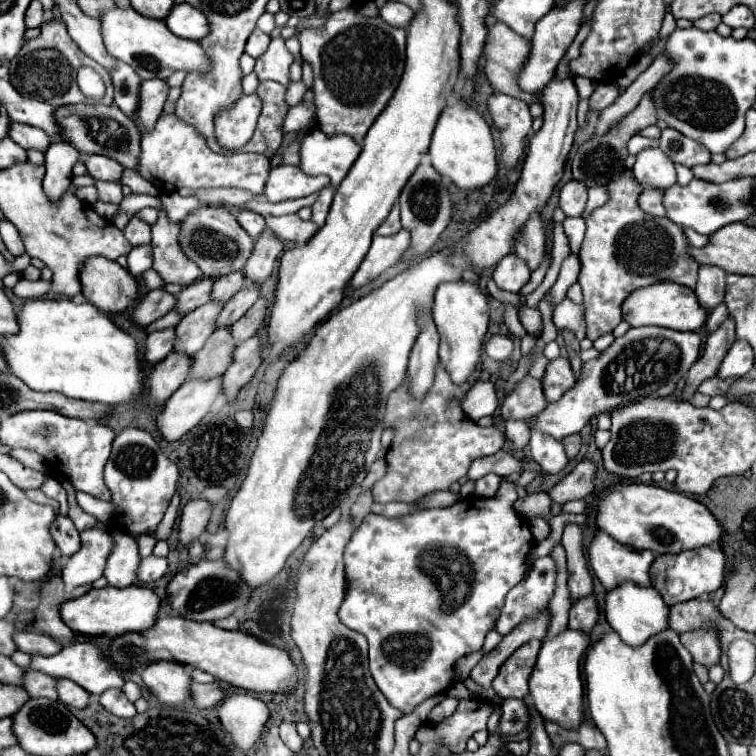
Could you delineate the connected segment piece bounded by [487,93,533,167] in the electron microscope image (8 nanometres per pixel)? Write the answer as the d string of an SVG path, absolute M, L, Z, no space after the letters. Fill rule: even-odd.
M503 93L491 95L487 103L495 125L501 131L503 163L505 167L513 167L523 155L525 141L531 131L533 117L529 113L529 105Z

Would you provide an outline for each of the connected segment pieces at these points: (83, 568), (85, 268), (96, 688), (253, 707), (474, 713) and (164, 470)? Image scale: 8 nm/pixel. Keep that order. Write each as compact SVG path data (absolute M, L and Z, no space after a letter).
M91 527L81 531L81 549L67 561L63 569L63 583L69 587L93 583L103 575L111 551L113 537L107 529Z
M89 257L79 269L79 281L85 301L105 313L121 313L137 299L137 279L117 261Z
M75 641L75 643L67 645L67 649L61 649L57 655L51 655L51 657L33 655L29 669L41 671L53 679L71 679L73 683L81 685L87 693L93 693L93 695L101 695L103 691L107 691L111 687L123 687L123 679L121 679L119 671L111 669L111 665L101 657L99 649L91 643L77 643Z
M237 693L223 699L219 705L219 719L235 747L247 755L263 735L265 723L269 721L269 707L257 697Z
M461 699L449 719L441 723L423 723L415 737L419 739L419 743L439 741L453 749L453 753L463 753L469 735L487 729L487 719L491 717L491 713L493 707L483 701Z
M127 427L115 437L111 457L105 465L105 485L111 491L111 501L117 507L115 519L127 533L143 535L157 529L173 493L177 491L177 479L177 465L163 455L151 433L137 427Z

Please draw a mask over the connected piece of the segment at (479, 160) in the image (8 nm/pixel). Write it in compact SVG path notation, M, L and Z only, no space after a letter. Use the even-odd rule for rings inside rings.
M453 103L439 115L433 131L429 157L433 167L449 177L459 189L479 189L489 185L497 175L497 149L489 125L467 103Z

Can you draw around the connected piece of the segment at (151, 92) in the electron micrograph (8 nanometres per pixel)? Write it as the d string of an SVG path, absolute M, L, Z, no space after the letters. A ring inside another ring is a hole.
M147 79L141 85L141 105L139 115L135 119L135 125L139 131L151 129L163 109L163 103L167 99L169 85L165 79Z

